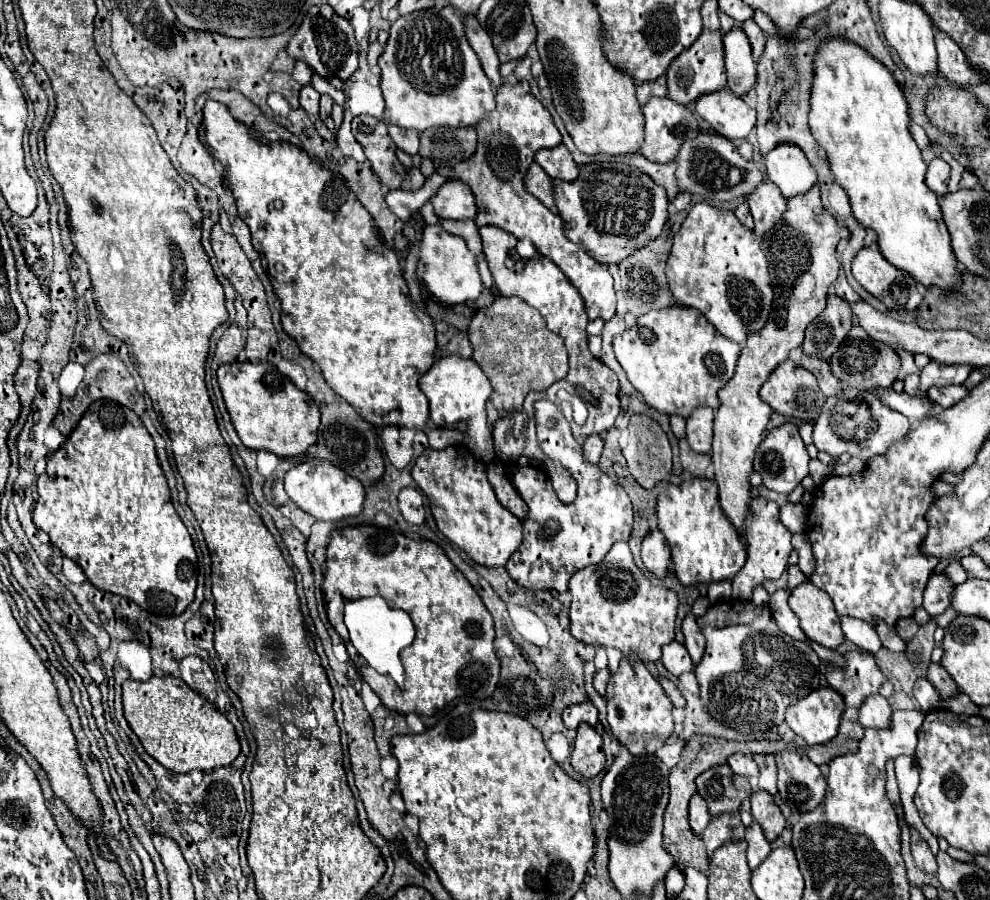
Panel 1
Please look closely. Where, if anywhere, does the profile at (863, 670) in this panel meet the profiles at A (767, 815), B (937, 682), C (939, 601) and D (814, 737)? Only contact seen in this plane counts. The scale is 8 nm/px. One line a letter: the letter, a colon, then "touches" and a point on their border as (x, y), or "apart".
A: apart
B: apart
C: apart
D: touches (839, 694)

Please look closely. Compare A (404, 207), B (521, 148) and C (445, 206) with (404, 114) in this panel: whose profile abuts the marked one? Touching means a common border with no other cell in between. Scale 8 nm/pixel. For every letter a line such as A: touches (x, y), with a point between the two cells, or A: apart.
A: apart
B: touches (490, 110)
C: apart

